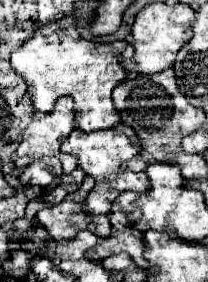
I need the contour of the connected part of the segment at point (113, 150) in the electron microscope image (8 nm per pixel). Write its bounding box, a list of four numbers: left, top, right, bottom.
[62,129,148,215]

